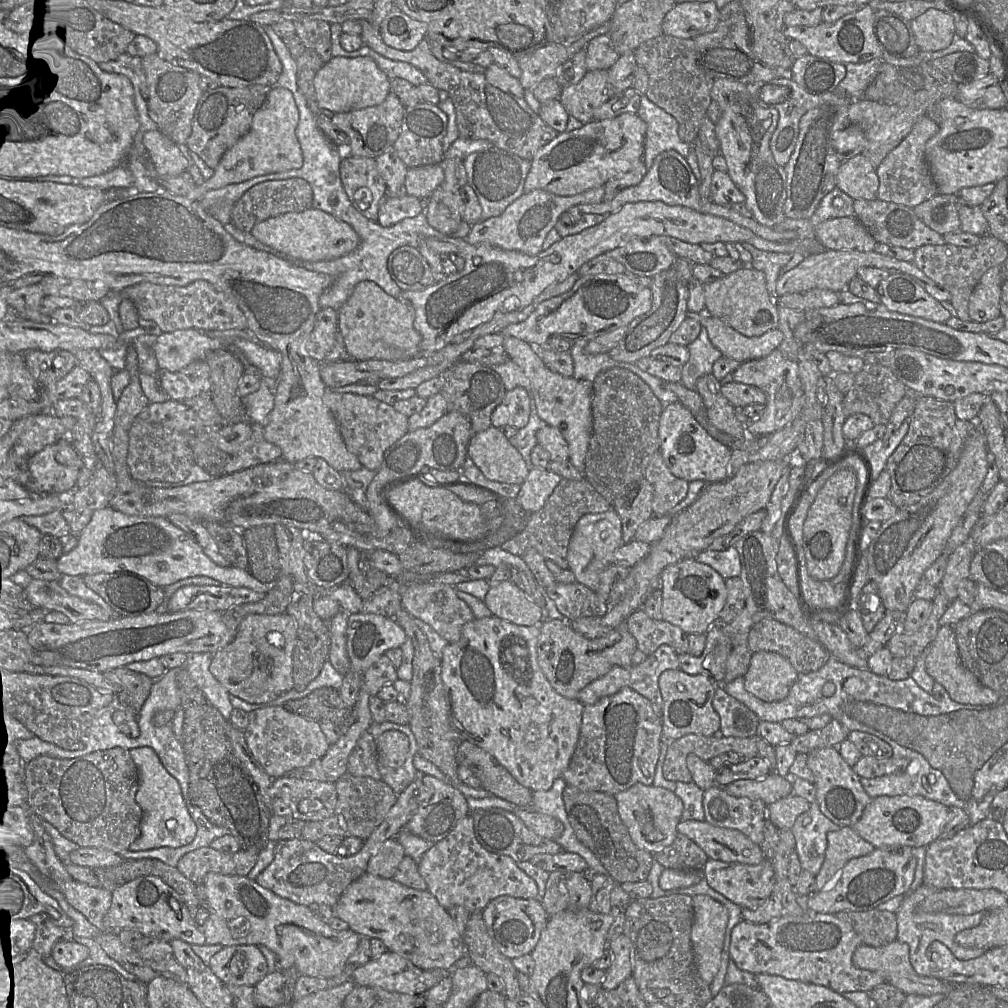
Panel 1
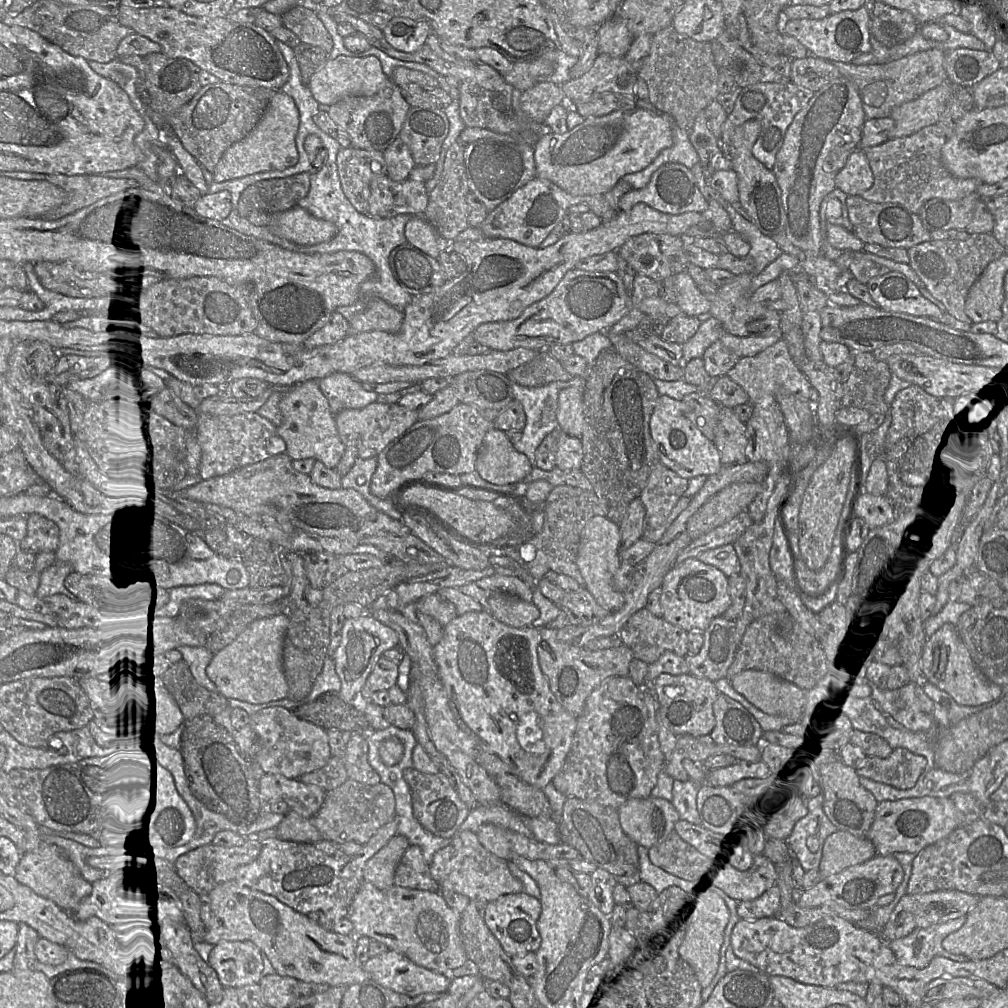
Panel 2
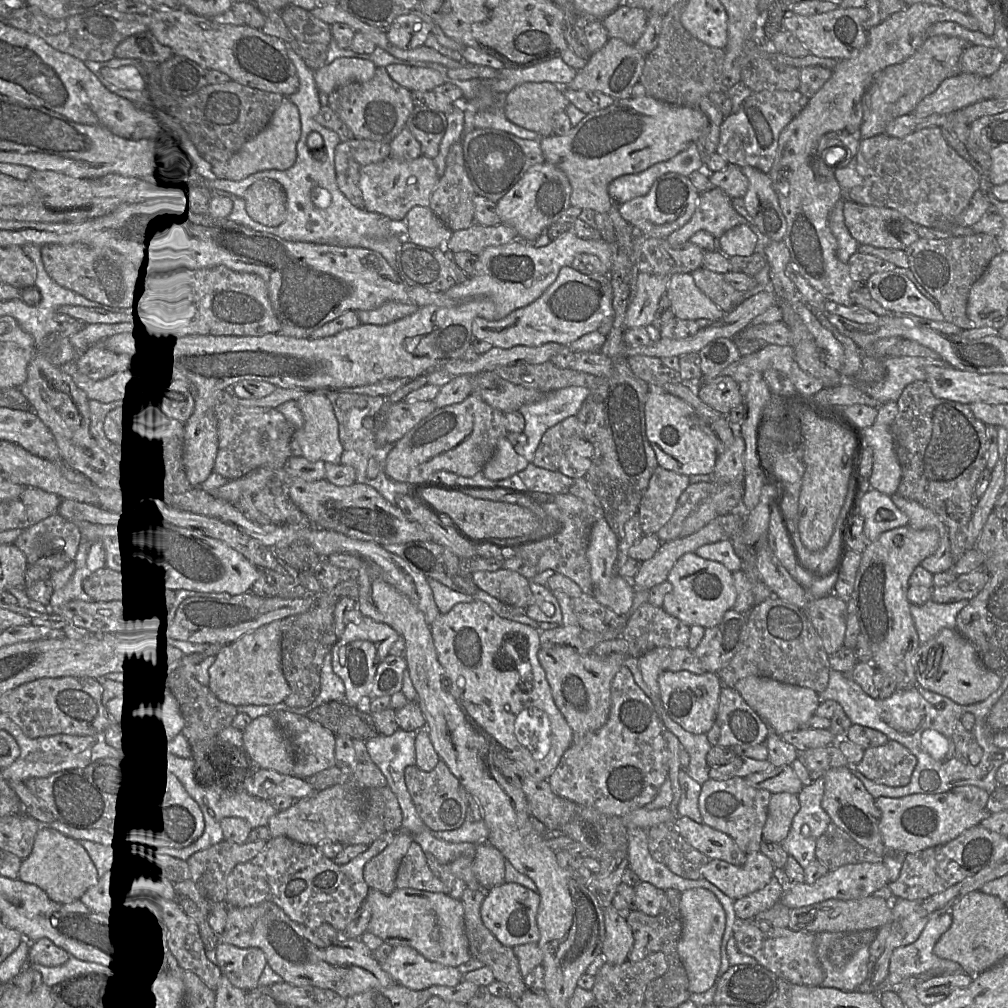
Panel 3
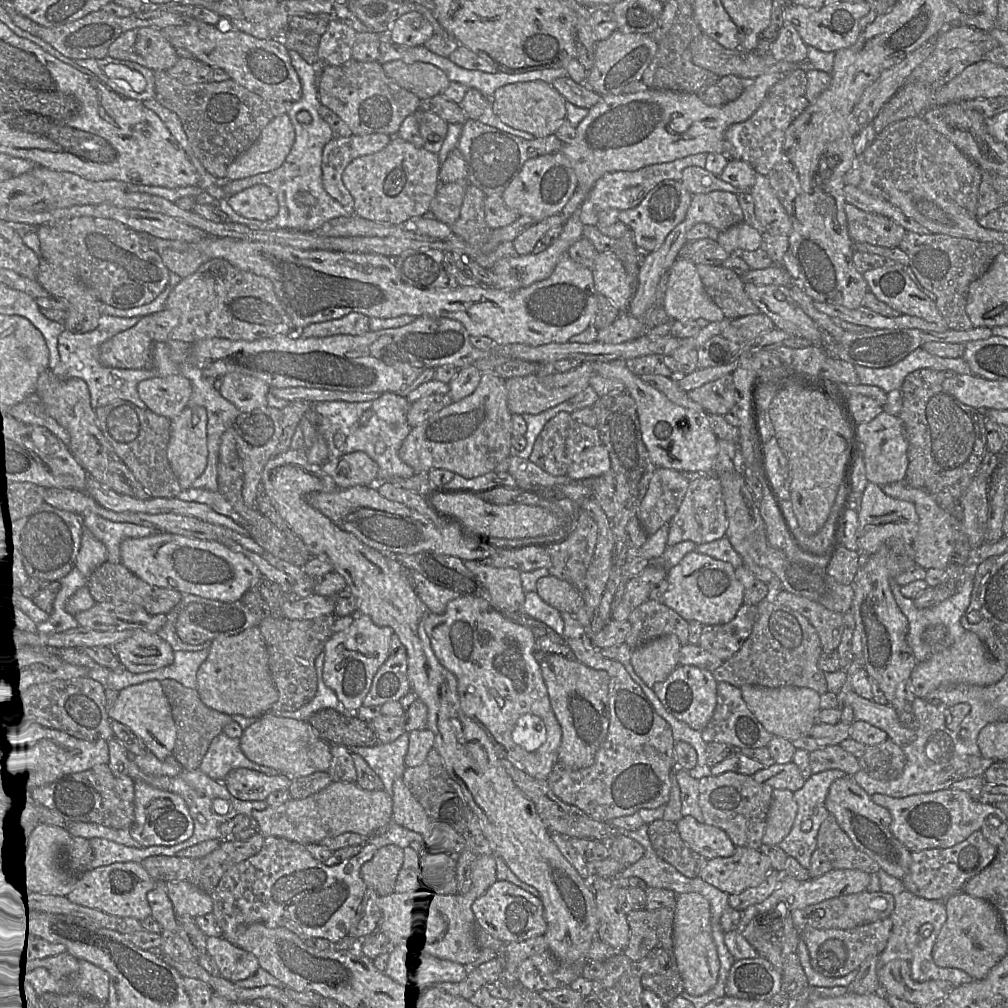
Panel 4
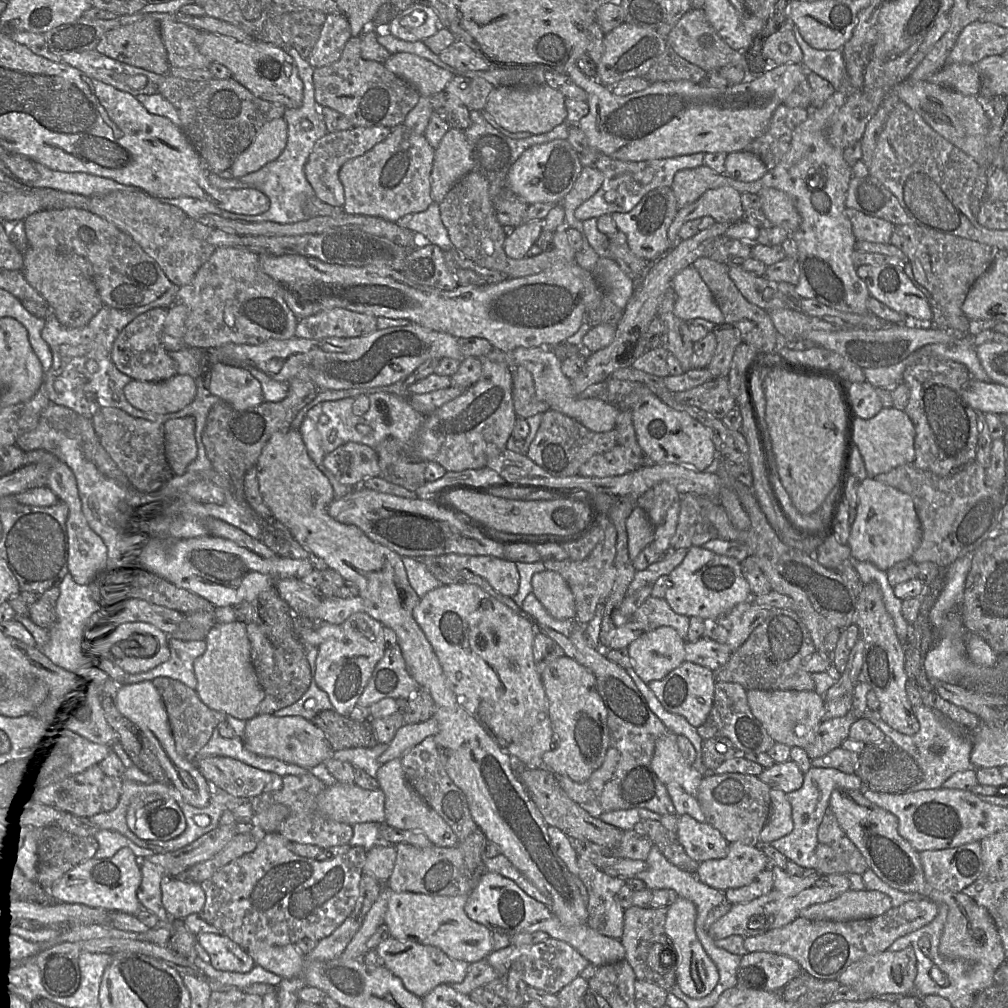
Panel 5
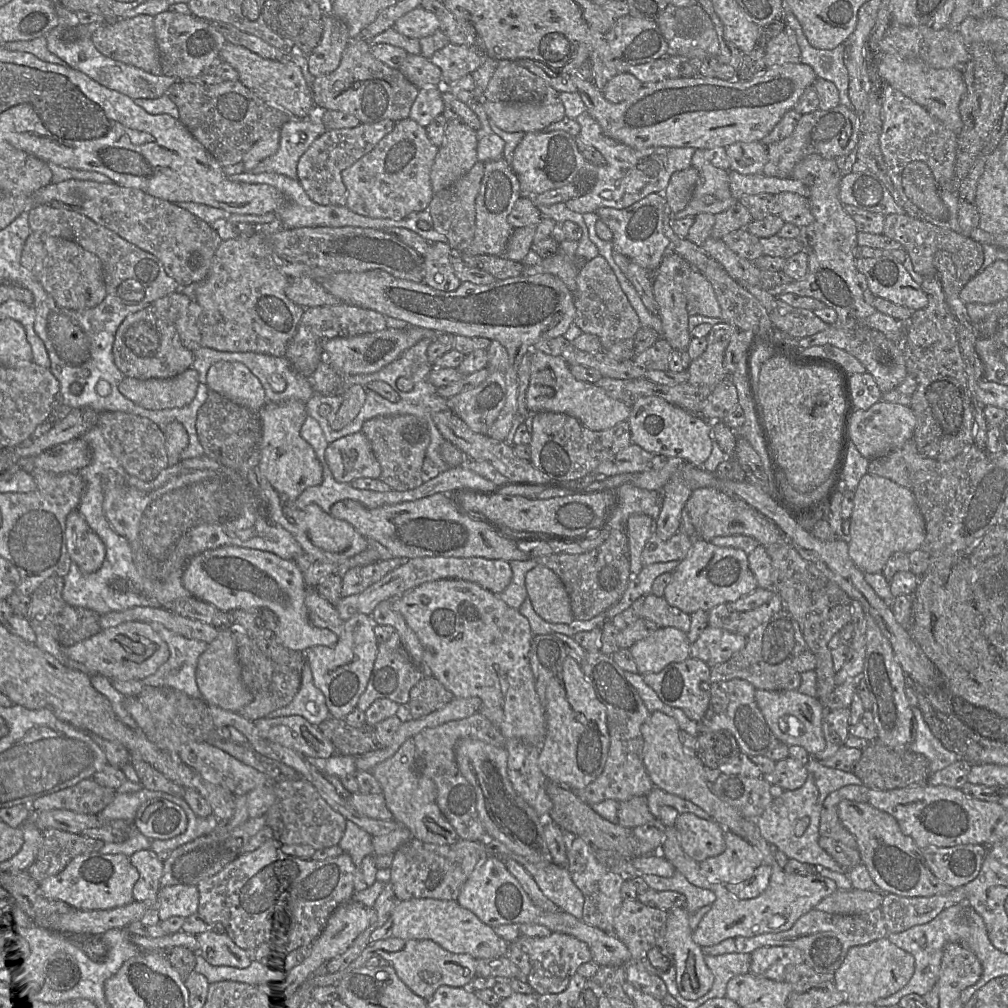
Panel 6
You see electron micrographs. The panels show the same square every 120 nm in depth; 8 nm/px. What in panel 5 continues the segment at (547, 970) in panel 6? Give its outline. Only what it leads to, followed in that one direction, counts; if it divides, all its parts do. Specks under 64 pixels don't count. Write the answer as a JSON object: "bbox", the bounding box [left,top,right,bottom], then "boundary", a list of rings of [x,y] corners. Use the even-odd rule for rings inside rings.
{"bbox":[486,937,589,994],"boundary":[[[552,937],[538,944],[509,945],[500,950],[494,950],[486,957],[486,960],[501,979],[505,977],[513,963],[520,963],[522,979],[527,986],[552,994],[557,994],[563,987],[580,976],[581,971],[589,964],[588,960],[571,945]]]}

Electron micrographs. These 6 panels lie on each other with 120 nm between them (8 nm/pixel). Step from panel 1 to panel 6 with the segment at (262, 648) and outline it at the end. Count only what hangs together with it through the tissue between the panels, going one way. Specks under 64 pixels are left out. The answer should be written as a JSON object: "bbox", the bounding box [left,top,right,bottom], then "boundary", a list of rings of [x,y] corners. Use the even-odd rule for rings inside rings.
{"bbox":[196,629,253,713],"boundary":[[[220,629],[216,639],[208,644],[207,649],[199,657],[197,663],[196,683],[202,696],[201,699],[207,705],[215,705],[239,713],[243,707],[253,700],[253,695],[241,679],[234,629]]]}

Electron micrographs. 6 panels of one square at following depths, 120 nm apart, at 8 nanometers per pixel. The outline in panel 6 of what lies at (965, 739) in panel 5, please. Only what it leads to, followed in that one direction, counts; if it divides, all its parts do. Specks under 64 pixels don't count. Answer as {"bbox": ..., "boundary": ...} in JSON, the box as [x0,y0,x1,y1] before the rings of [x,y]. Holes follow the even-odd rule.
{"bbox":[909,705,959,774],"boundary":[[[917,705],[912,707],[912,713],[916,720],[916,736],[909,749],[928,759],[930,774],[957,761],[959,757],[954,752],[947,750],[932,734]]]}

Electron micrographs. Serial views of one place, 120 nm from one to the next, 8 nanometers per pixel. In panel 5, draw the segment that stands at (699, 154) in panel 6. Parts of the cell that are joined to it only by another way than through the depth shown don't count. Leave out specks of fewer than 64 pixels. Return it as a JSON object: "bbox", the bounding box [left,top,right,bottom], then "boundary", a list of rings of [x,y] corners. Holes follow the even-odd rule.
{"bbox":[668,186,742,246],"boundary":[[[730,186],[710,189],[702,194],[695,203],[679,209],[668,229],[671,246],[680,240],[679,231],[687,221],[701,219],[705,216],[712,217],[715,222],[730,225],[742,221],[741,194]]]}

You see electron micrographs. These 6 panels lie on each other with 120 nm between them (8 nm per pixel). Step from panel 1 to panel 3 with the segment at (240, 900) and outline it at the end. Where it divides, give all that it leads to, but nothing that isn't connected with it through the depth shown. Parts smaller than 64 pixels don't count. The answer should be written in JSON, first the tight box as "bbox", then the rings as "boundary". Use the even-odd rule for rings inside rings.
{"bbox":[217,902,394,998],"boundary":[[[272,902],[238,908],[227,905],[227,918],[223,932],[217,940],[240,948],[261,949],[267,964],[291,985],[330,989],[348,998],[375,987],[388,987],[394,983],[373,957],[372,952],[359,939],[341,934],[338,941],[322,940],[314,930],[291,920]]]}

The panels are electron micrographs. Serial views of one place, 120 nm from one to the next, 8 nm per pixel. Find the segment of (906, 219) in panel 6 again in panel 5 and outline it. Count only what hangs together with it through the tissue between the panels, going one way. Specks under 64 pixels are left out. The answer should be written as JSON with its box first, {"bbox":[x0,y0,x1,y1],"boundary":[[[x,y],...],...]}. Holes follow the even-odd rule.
{"bbox":[890,224,1001,335],"boundary":[[[917,224],[896,225],[890,243],[907,256],[916,280],[941,306],[951,331],[958,335],[968,334],[970,320],[962,312],[962,304],[971,286],[991,266],[1001,250]]]}

